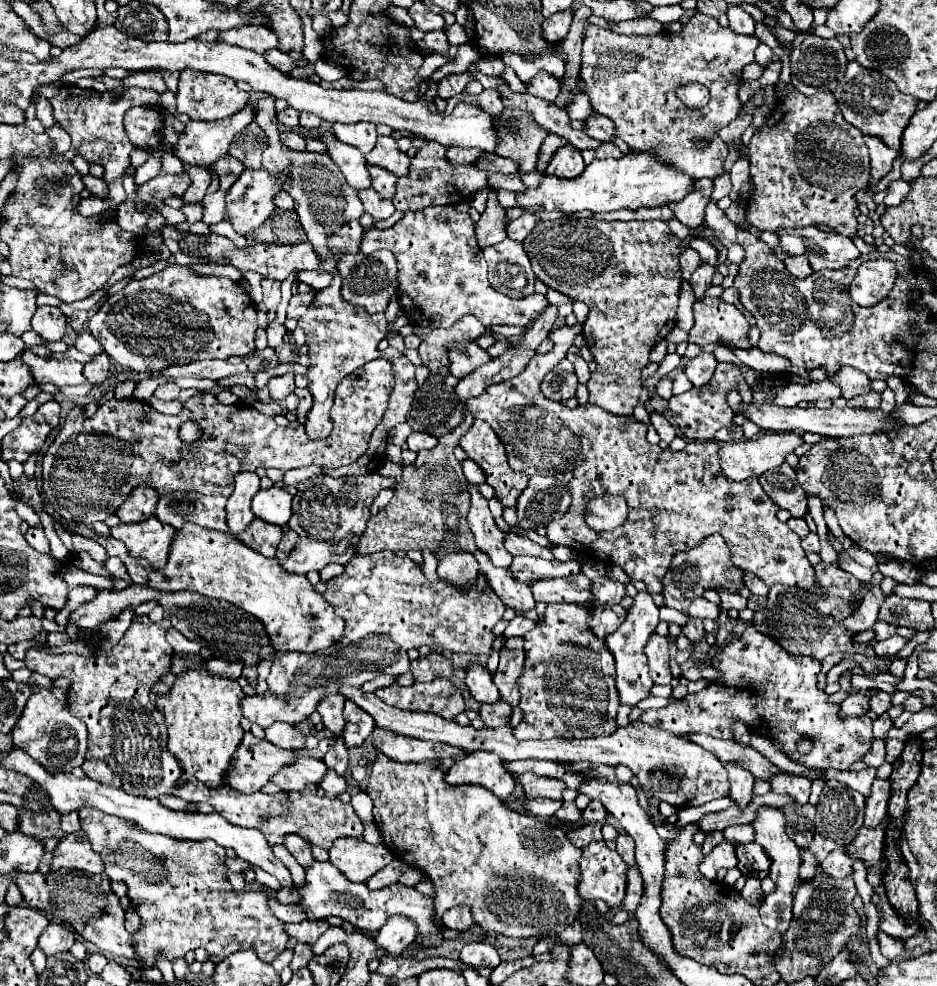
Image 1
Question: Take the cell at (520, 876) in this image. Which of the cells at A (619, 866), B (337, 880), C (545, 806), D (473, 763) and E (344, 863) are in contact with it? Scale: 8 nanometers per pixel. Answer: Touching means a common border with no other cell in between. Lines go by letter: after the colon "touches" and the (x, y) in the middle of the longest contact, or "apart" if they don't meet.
A: touches (578, 884)
B: touches (433, 916)
C: touches (536, 815)
D: touches (472, 784)
E: touches (389, 849)

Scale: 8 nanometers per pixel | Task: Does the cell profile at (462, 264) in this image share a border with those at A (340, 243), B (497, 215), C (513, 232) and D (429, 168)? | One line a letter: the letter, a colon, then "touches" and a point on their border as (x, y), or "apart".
A: touches (361, 240)
B: touches (476, 238)
C: apart
D: touches (411, 210)

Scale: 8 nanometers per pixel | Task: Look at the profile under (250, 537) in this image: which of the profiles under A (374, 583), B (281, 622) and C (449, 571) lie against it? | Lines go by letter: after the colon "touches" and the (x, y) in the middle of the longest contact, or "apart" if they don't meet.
A: apart
B: touches (253, 549)
C: apart

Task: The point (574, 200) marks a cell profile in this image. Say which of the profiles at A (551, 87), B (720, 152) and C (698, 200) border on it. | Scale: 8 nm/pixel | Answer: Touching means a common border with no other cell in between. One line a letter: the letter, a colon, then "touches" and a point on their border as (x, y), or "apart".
A: apart
B: touches (664, 163)
C: touches (684, 195)

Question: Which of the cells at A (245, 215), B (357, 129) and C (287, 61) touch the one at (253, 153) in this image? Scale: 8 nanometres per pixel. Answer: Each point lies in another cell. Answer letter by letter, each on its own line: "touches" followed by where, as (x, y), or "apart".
A: touches (252, 168)
B: apart
C: apart

